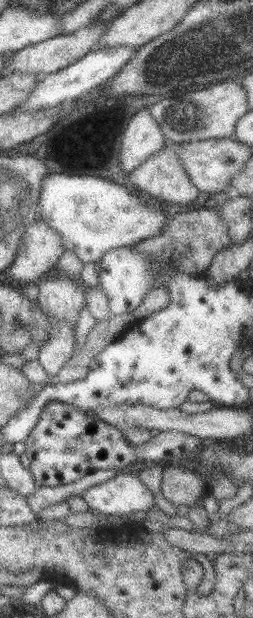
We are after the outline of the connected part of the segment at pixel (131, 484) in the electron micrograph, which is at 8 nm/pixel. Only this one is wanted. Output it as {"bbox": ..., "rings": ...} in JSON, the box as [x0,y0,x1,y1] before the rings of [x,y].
{"bbox":[80,472,154,519],"rings":[[[121,472],[108,481],[89,487],[80,497],[89,509],[114,517],[129,514],[135,519],[154,504],[154,494],[137,475]]]}

